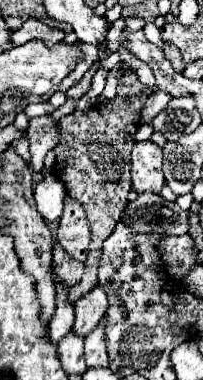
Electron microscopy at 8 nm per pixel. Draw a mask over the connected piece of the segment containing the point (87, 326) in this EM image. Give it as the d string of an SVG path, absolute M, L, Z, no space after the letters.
M94 287L94 291L90 291L82 299L78 299L78 303L74 303L74 313L76 321L72 331L76 335L88 337L88 333L94 331L94 327L102 321L106 313L106 293L100 287Z

